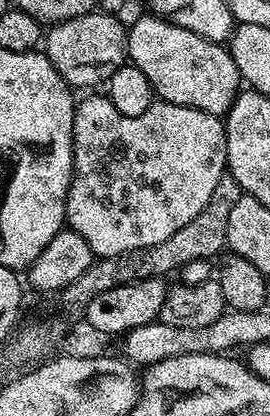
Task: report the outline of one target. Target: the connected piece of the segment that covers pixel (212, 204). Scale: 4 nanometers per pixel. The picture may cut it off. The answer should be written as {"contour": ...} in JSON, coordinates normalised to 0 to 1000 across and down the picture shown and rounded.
{"contour":[[[826,418],[819,435],[804,435],[804,454],[789,454],[789,474],[774,474],[774,493],[759,493],[759,502],[744,502],[744,512],[730,512],[730,522],[715,522],[700,541],[656,550],[656,560],[596,579],[596,589],[478,599],[478,608],[389,618],[341,632],[330,647],[315,647],[315,656],[300,656],[300,666],[285,666],[285,675],[270,675],[270,685],[226,702],[237,733],[263,748],[304,750],[330,724],[344,724],[359,704],[389,704],[389,695],[433,695],[448,685],[493,685],[541,671],[604,671],[619,661],[644,663],[707,627],[793,625],[793,613],[807,615],[841,594],[848,512],[904,466],[893,445],[878,445],[856,418]]]}

